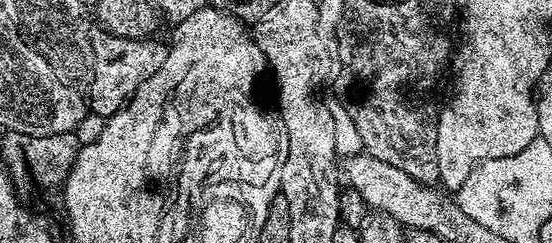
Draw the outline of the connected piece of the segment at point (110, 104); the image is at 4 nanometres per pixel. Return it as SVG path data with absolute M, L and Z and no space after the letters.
M98 30L91 35L90 45L94 55L94 70L90 74L88 89L89 111L104 117L112 117L126 105L134 91L143 84L160 66L164 66L167 45L158 38L133 40L123 36L114 36L105 30Z

